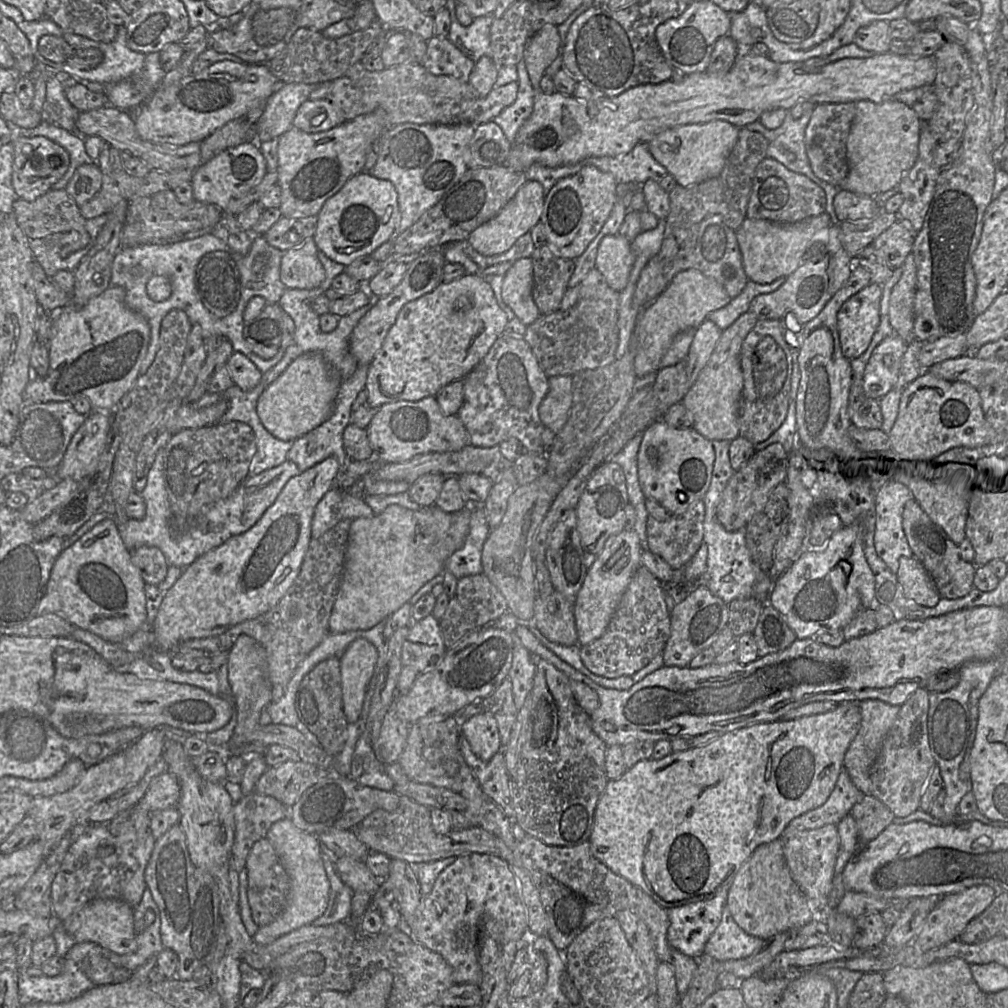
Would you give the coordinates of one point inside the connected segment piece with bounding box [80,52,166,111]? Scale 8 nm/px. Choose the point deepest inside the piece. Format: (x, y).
(128, 93)

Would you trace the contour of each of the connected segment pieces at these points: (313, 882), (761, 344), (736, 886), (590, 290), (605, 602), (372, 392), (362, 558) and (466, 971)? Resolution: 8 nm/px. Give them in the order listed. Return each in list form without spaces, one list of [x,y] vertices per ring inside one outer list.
[[[290,816],[275,822],[269,829],[266,838],[274,847],[276,854],[290,879],[290,891],[283,911],[269,924],[259,927],[253,936],[254,942],[267,945],[279,937],[311,925],[327,909],[330,882],[322,861],[323,846],[316,835],[297,828]]]
[[[780,319],[758,320],[744,339],[740,352],[743,389],[739,399],[739,436],[753,445],[765,441],[785,420],[790,399],[792,354]]]
[[[780,837],[759,845],[743,863],[728,889],[727,905],[741,929],[764,940],[785,931],[797,932],[818,916],[791,876]]]
[[[594,267],[579,283],[578,300],[571,308],[550,314],[541,314],[534,323],[527,326],[523,337],[548,377],[573,376],[579,371],[600,368],[615,361],[615,351],[619,340],[618,318],[619,292],[611,288],[602,273]]]
[[[624,529],[606,540],[602,552],[588,568],[584,583],[574,601],[574,617],[580,646],[590,644],[606,631],[634,572],[641,565],[642,550],[643,543],[634,530]]]
[[[480,273],[465,274],[451,282],[440,283],[431,292],[406,303],[368,367],[365,390],[369,405],[378,409],[386,403],[418,401],[435,396],[452,381],[463,380],[504,333],[508,321],[506,313],[497,303],[492,287]]]
[[[467,503],[461,510],[448,513],[434,505],[410,510],[393,504],[381,514],[352,520],[344,570],[329,619],[329,632],[339,634],[371,629],[409,602],[428,581],[443,573],[445,561],[464,544],[469,531],[471,505],[477,504]]]
[[[465,854],[439,874],[431,892],[423,896],[409,934],[415,942],[445,959],[452,967],[454,984],[480,985],[478,942],[483,915],[494,918],[502,926],[502,944],[522,944],[529,938],[527,911],[508,862],[492,854]]]

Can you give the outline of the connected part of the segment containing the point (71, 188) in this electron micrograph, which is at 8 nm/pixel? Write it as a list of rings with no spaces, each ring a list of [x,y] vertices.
[[[83,164],[74,172],[65,187],[67,193],[81,206],[101,189],[102,172],[97,164]]]

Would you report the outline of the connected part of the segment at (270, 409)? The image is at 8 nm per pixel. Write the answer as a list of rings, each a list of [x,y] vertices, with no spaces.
[[[304,353],[263,391],[257,401],[257,414],[274,437],[295,441],[330,417],[340,383],[320,354]]]

